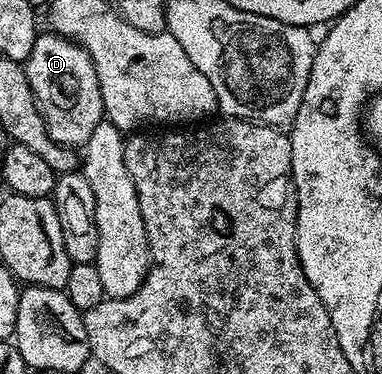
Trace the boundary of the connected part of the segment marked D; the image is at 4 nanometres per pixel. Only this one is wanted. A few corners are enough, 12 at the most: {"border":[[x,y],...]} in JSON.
{"border":[[41,33],[23,63],[59,146],[105,121],[98,72],[76,42]]}

